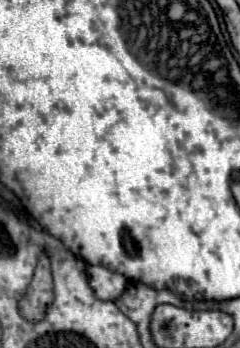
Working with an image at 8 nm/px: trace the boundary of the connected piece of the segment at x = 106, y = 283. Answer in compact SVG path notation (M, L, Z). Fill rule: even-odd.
M87 264L87 278L91 284L91 290L99 300L115 300L127 284L127 278L119 272L113 272L105 266L93 266Z

